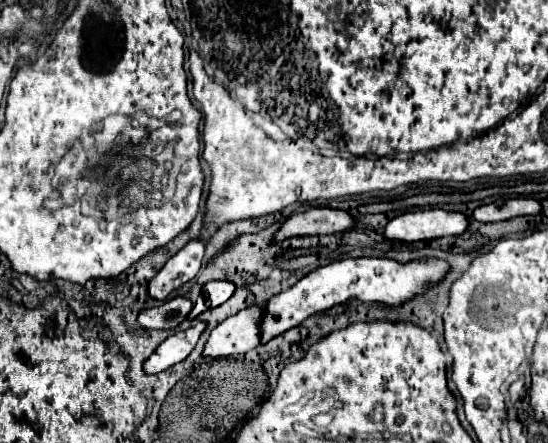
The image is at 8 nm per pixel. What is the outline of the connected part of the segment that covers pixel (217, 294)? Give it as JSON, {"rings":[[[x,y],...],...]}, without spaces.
{"rings":[[[210,281],[202,287],[202,295],[198,297],[194,309],[198,309],[198,313],[210,309],[210,307],[218,307],[224,301],[228,301],[234,293],[234,283],[230,281]]]}

